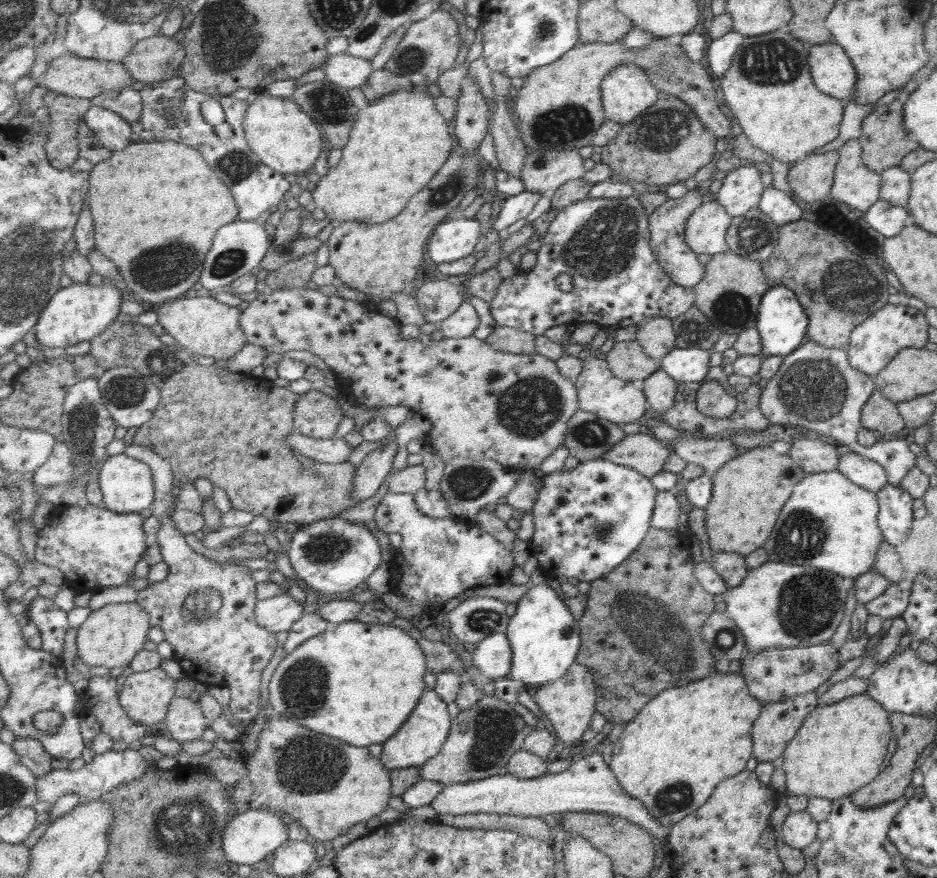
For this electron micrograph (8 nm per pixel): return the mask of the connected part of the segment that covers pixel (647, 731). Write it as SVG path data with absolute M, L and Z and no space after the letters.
M715 671L711 675L706 676L706 678L688 683L684 687L670 688L668 691L664 691L658 695L655 700L648 703L643 708L643 711L631 723L627 724L627 727L615 744L611 768L616 773L616 776L619 777L619 781L623 784L623 787L627 789L627 792L643 800L647 804L647 807L651 809L651 813L654 816L658 816L663 821L663 824L673 826L673 823L680 822L687 816L694 814L698 808L706 803L711 798L711 795L714 794L715 788L720 782L731 776L738 775L739 772L742 772L746 768L747 762L754 756L752 731L754 731L755 720L759 718L763 706L764 703L758 701L755 694L752 694L747 678L739 672L720 673Z

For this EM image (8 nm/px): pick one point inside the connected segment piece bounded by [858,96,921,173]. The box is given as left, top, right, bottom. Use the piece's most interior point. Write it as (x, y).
(884, 140)

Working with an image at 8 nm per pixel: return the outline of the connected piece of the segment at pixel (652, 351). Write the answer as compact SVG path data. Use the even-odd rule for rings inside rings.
M656 317L637 331L637 340L652 357L662 360L679 346L675 321L670 317Z

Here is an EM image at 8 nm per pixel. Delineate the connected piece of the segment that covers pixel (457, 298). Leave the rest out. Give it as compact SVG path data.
M449 278L423 285L417 299L429 322L439 324L456 314L464 304L462 288L449 282Z

